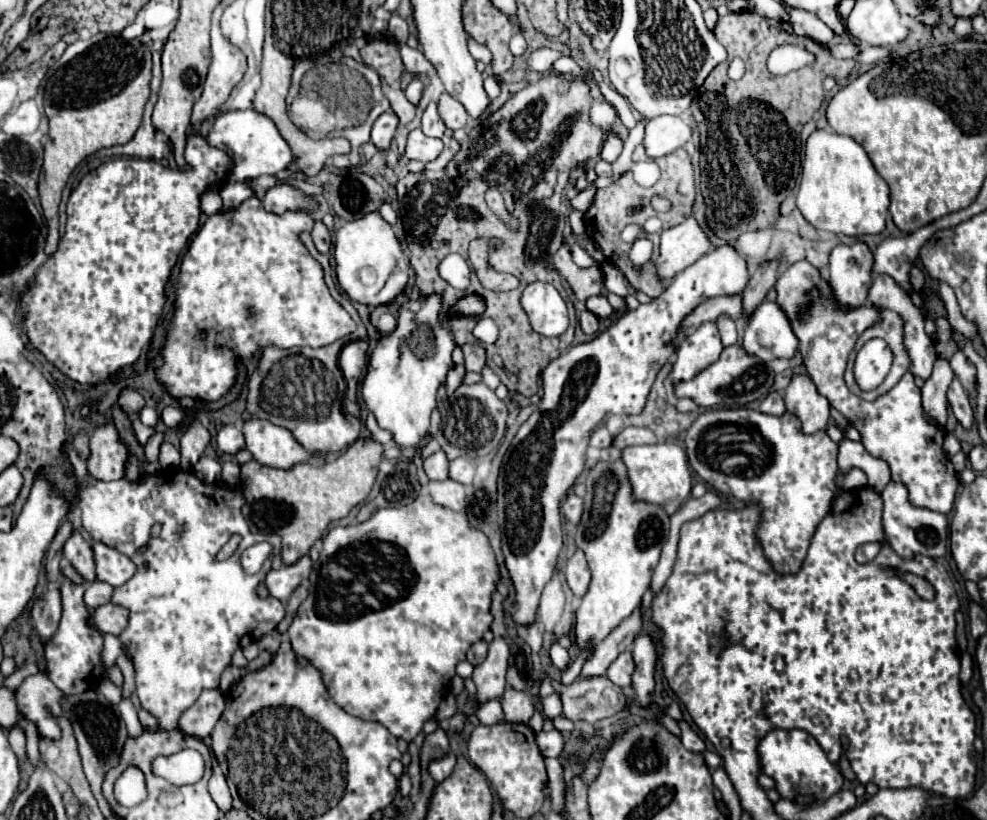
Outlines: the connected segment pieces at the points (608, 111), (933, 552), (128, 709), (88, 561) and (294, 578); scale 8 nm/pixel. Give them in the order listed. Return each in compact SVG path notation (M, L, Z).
M595 103L591 105L591 123L597 125L603 133L609 133L617 121L617 111L609 103Z
M891 481L885 491L881 493L883 499L883 531L885 531L885 539L881 542L867 543L860 546L855 554L858 563L867 563L872 561L879 553L881 547L889 545L897 555L901 555L903 559L913 559L915 555L925 555L931 559L943 557L945 549L947 549L947 531L949 531L949 523L947 516L943 513L935 513L931 509L925 507L915 507L909 501L909 491L903 483L895 483Z
M123 697L121 703L119 703L119 709L121 709L121 715L123 715L123 721L125 721L125 725L127 725L129 735L133 735L133 737L141 735L143 727L141 727L141 723L139 723L137 707L133 705L133 701L131 701L129 697Z
M73 531L73 535L67 539L63 547L65 557L71 561L71 565L89 581L93 583L95 577L95 563L93 563L93 547L91 543L81 535L81 531Z
M305 555L293 565L283 565L281 569L271 569L265 577L265 587L271 597L285 601L291 597L295 587L303 579L309 577L309 571L311 571L311 559L309 559L309 555Z

